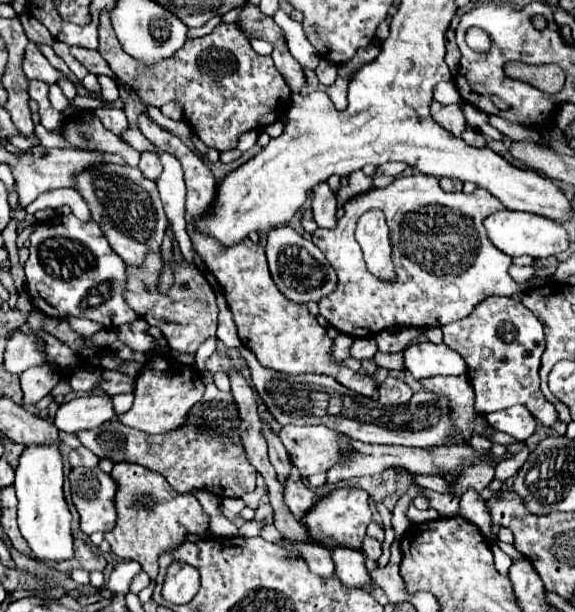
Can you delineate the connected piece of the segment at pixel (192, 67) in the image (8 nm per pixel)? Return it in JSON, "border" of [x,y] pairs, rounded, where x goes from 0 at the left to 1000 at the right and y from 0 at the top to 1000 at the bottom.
{"border":[[[174,26],[174,78],[170,78],[170,85],[181,92],[181,98],[198,114],[198,121],[209,131],[216,131],[223,141],[233,144],[233,150],[240,154],[240,160],[254,173],[278,176],[282,170],[299,167],[299,163],[313,167],[320,173],[320,193],[330,203],[330,209],[348,222],[348,229],[358,239],[376,242],[383,248],[407,245],[421,216],[466,206],[466,203],[487,196],[494,190],[494,183],[501,180],[501,163],[504,163],[508,150],[504,150],[501,137],[494,134],[490,121],[480,114],[473,92],[445,88],[438,82],[435,69],[424,62],[424,56],[407,39],[379,39],[369,56],[362,56],[355,62],[330,65],[330,75],[310,82],[306,92],[282,98],[278,105],[271,105],[271,111],[250,111],[247,105],[237,105],[237,98],[230,98],[230,92],[223,92],[209,78],[209,69],[202,65],[202,56],[195,52],[191,26]]]}

